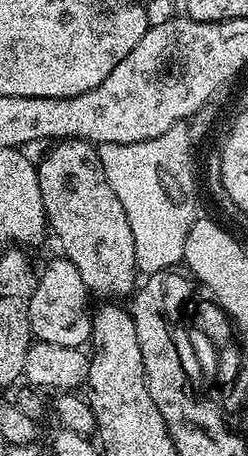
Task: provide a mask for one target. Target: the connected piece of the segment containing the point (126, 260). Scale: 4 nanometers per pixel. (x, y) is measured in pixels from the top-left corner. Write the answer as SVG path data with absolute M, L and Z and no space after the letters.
M67 138L55 141L50 147L51 150L43 156L42 162L37 163L40 196L44 200L49 233L58 237L58 242L62 245L61 253L65 258L72 260L72 264L80 268L80 276L84 280L87 291L95 299L129 299L140 278L140 271L136 264L136 244L132 240L132 227L128 225L124 204L120 204L116 192L112 192L112 184L108 184L108 176L104 176L104 164L100 164L98 146L78 138Z

